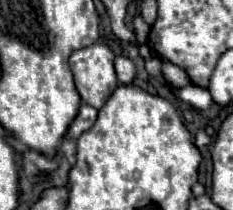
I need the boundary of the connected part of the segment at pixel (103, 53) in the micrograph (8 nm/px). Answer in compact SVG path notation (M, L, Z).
M103 42L81 48L69 58L81 100L93 108L101 108L119 84L113 60L115 52Z

